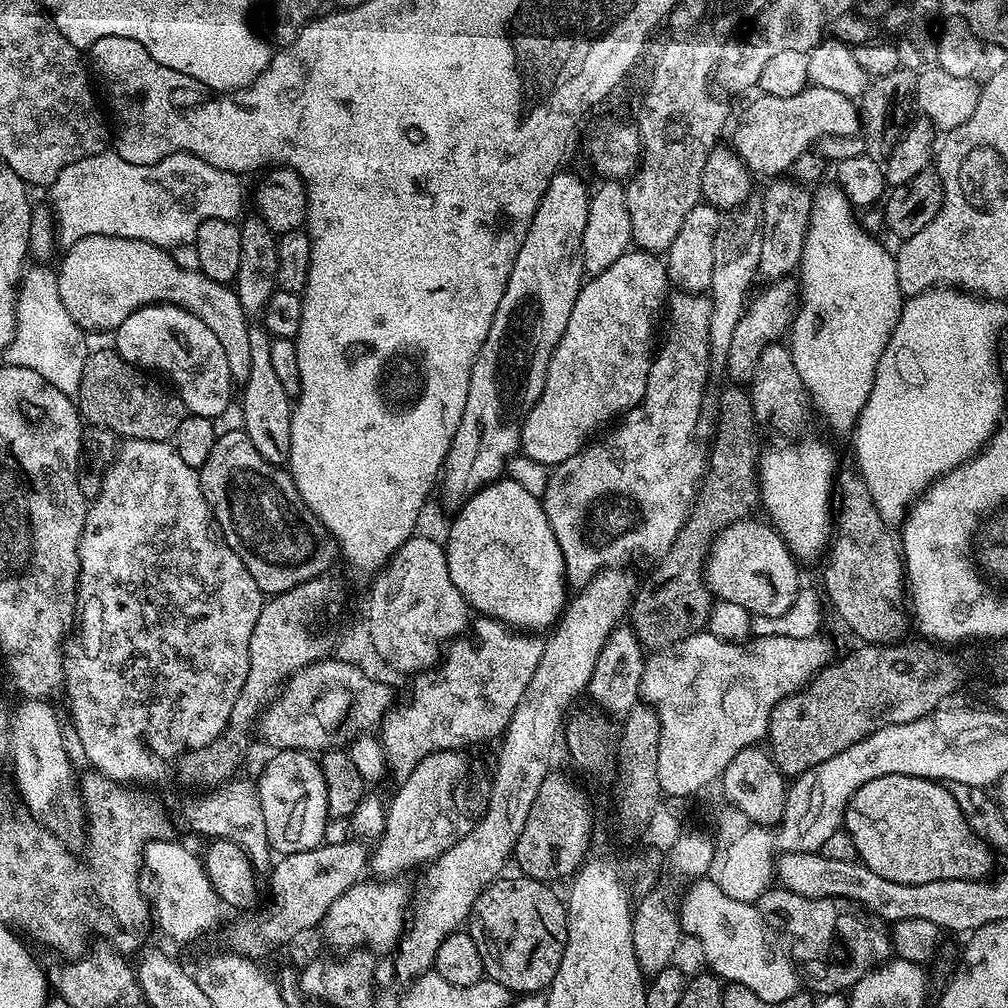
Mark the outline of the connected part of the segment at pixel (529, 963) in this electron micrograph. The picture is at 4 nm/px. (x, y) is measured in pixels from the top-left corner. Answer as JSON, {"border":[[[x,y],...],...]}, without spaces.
{"border":[[[515,874],[509,880],[497,878],[489,884],[473,904],[466,924],[468,935],[474,938],[478,954],[482,954],[482,966],[487,979],[506,986],[514,994],[540,994],[552,983],[554,974],[562,962],[562,954],[568,941],[568,909],[565,901],[556,897],[555,887],[543,880],[535,880],[523,874]]]}

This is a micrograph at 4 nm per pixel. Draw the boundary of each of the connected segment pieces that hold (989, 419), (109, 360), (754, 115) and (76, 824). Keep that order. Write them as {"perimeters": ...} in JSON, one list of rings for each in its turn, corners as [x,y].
{"perimeters":[[[[937,286],[929,288],[927,292],[920,292],[917,296],[905,299],[904,309],[900,311],[900,320],[896,324],[894,334],[878,362],[878,370],[874,378],[874,386],[856,417],[854,433],[856,432],[856,456],[860,459],[859,475],[864,477],[874,506],[878,514],[889,526],[899,525],[908,515],[909,508],[916,503],[921,494],[927,490],[939,476],[945,476],[952,468],[971,460],[992,437],[996,431],[1004,412],[1004,384],[1000,381],[1000,372],[996,369],[996,339],[1004,328],[1004,307],[999,300],[990,300],[971,295],[956,286]]],[[[115,350],[89,351],[84,357],[78,407],[89,425],[107,428],[117,437],[129,440],[167,440],[175,437],[186,411],[178,392],[163,388],[147,371],[126,361]]],[[[809,86],[790,98],[763,94],[757,97],[741,114],[740,125],[730,144],[753,173],[761,172],[767,178],[787,173],[792,163],[823,136],[855,136],[861,131],[862,117],[857,101],[837,91]]],[[[28,698],[10,716],[12,740],[12,766],[16,770],[16,784],[20,787],[23,807],[33,820],[53,832],[71,849],[85,843],[86,809],[78,787],[78,776],[72,769],[68,748],[64,745],[64,732],[54,709],[40,698]]]]}

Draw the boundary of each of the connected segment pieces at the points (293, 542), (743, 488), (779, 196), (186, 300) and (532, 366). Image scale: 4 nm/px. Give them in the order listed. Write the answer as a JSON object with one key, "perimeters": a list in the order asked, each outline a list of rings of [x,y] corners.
{"perimeters":[[[[242,430],[217,436],[214,450],[210,450],[210,458],[206,458],[198,471],[202,494],[221,536],[230,550],[234,550],[234,554],[242,558],[246,570],[250,570],[261,592],[285,592],[307,580],[323,577],[327,573],[324,571],[338,560],[336,541],[328,533],[328,528],[306,506],[302,494],[296,491],[291,472],[287,467],[271,464],[266,458],[262,458],[262,454],[254,450],[254,442],[250,442],[250,438]]],[[[732,386],[720,396],[720,421],[716,424],[716,449],[706,458],[704,479],[697,491],[692,511],[688,520],[682,526],[678,538],[670,546],[667,554],[659,559],[660,566],[649,576],[644,585],[639,585],[630,605],[631,627],[641,644],[652,650],[664,650],[675,646],[687,636],[695,636],[697,632],[707,629],[710,610],[714,603],[712,592],[708,588],[708,581],[704,579],[704,565],[708,558],[708,551],[712,542],[720,535],[720,531],[730,526],[735,520],[746,520],[760,504],[760,482],[758,479],[758,465],[762,455],[760,440],[756,437],[756,423],[758,417],[752,408],[752,398],[749,389],[744,386]]],[[[776,178],[769,184],[772,185],[764,192],[762,227],[758,235],[760,238],[759,275],[765,276],[763,279],[771,282],[793,273],[799,265],[800,255],[804,249],[804,238],[808,233],[814,192],[807,183],[797,182],[792,178]]],[[[88,235],[69,245],[65,252],[67,253],[61,260],[60,266],[56,268],[59,297],[62,299],[62,304],[66,306],[67,312],[83,331],[109,330],[109,332],[114,332],[137,308],[171,300],[171,303],[189,310],[214,332],[214,336],[220,340],[224,349],[233,385],[240,388],[244,386],[250,376],[250,320],[241,302],[238,301],[233,287],[214,282],[213,279],[206,278],[204,272],[197,269],[182,268],[167,249],[145,240],[124,239],[121,236]]],[[[561,170],[548,181],[548,188],[542,194],[542,202],[524,235],[524,241],[520,243],[518,258],[514,258],[514,266],[502,294],[502,302],[498,302],[494,322],[472,367],[470,390],[466,394],[466,410],[462,410],[462,422],[444,460],[442,488],[444,484],[444,500],[448,504],[459,506],[478,489],[501,479],[508,461],[521,451],[522,421],[542,394],[552,351],[558,346],[566,330],[570,310],[574,310],[574,302],[586,280],[582,234],[586,230],[589,199],[590,188],[572,172]]]]}

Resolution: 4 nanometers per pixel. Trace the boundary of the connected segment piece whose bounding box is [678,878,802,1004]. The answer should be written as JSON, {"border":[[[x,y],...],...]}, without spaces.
{"border":[[[700,878],[689,884],[692,885],[688,893],[678,904],[680,926],[685,937],[693,936],[700,943],[705,962],[721,981],[746,986],[762,1002],[775,1004],[801,991],[802,976],[793,957],[772,945],[769,921],[760,915],[755,903],[728,897],[712,878]]]}

